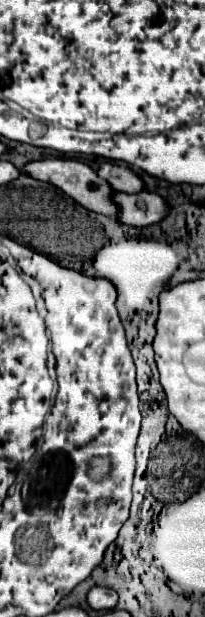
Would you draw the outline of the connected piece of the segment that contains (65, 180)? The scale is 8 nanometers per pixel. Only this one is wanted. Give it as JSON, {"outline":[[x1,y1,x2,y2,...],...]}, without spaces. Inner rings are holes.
{"outline":[[47,158,47,160,35,160,23,166,23,172,35,180,41,182,49,182,53,186,57,186,63,194,67,194,69,198,73,198,77,204,81,204,83,208,97,212,97,214,105,214,115,218,117,216,117,208,113,208,113,204,109,204,109,196,113,196,113,190,109,188,109,184,105,184,103,180,97,178,95,170,91,170,87,164,83,164,81,160,71,160,71,158]]}

